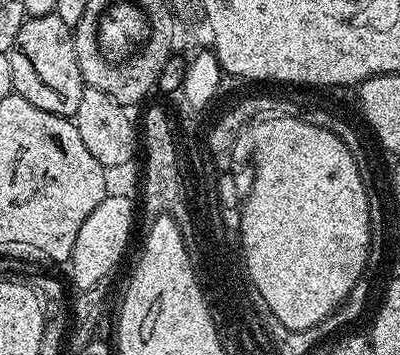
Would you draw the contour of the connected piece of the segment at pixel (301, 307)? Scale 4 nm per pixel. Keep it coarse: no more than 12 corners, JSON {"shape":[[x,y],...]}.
{"shape":[[322,126],[259,128],[244,243],[290,330],[340,307],[374,239]]}

